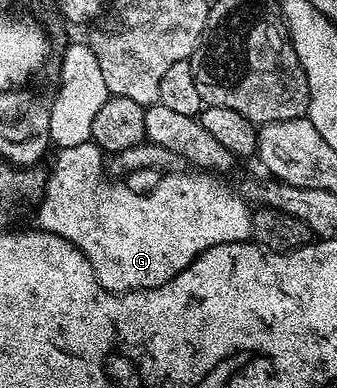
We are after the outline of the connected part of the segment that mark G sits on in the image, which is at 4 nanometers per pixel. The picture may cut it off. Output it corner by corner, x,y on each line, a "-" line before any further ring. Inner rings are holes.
92,140
75,142
78,142
75,146
64,147
55,156
54,167
49,167
46,192
36,206
37,225
77,246
88,264
92,264
92,272
105,290
122,294
125,290
156,288
172,280
172,276
184,272
184,268
188,268
188,264
192,264
192,260
208,248
225,242
245,242
250,238
251,207
237,189
230,187
229,190
224,183
214,179
217,177
206,172
166,172
149,193
137,194
121,181
107,177
104,173
104,152
96,143

